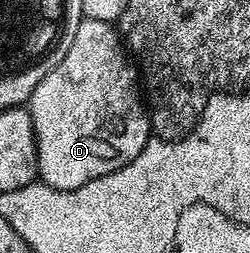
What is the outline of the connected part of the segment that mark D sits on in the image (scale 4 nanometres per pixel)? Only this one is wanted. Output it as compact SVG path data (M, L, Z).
M83 18L81 25L76 29L76 37L72 37L72 45L68 49L68 53L64 53L64 61L60 61L60 65L53 67L38 82L36 89L31 93L28 100L28 110L32 117L36 153L38 154L37 178L41 182L48 184L52 189L60 189L61 191L80 189L80 185L88 185L88 181L96 181L96 177L113 176L116 169L131 163L136 157L136 153L140 153L140 149L144 149L144 145L152 138L150 116L146 110L143 92L140 90L140 75L114 23Z

